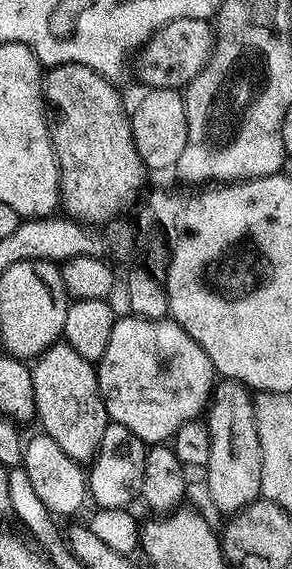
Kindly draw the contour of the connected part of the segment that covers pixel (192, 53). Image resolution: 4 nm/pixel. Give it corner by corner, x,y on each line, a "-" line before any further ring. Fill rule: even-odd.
179,18
170,20
160,30
155,30
142,46
139,47
136,58
136,78
141,87
157,90
170,88
180,90
194,80
208,62
212,54
214,30
205,19

